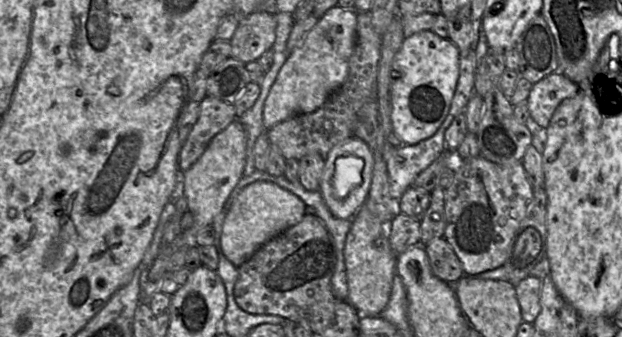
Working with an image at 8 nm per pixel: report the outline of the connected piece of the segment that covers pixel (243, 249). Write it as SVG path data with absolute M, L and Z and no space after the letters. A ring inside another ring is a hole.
M256 181L247 185L233 201L223 223L220 245L225 257L239 267L267 241L299 223L307 215L305 209L298 196L275 183Z

